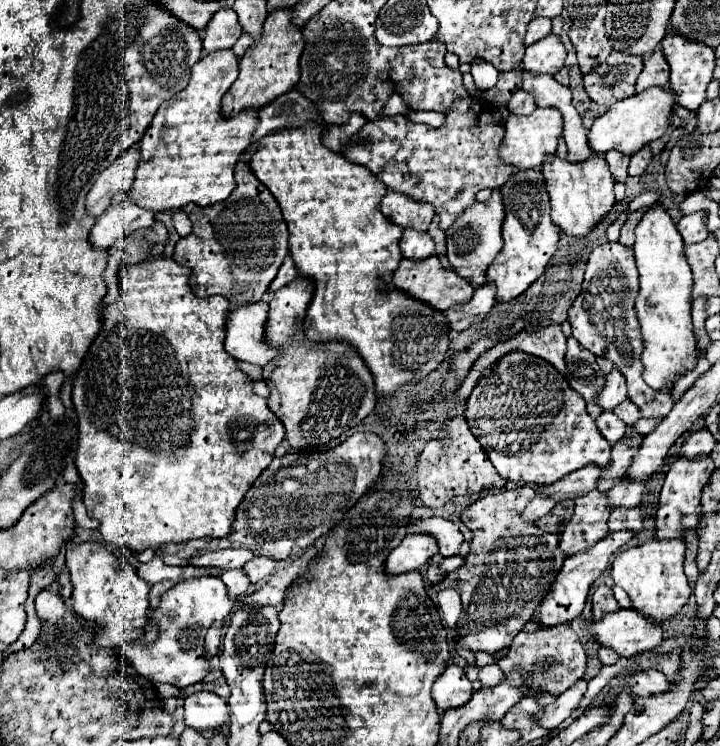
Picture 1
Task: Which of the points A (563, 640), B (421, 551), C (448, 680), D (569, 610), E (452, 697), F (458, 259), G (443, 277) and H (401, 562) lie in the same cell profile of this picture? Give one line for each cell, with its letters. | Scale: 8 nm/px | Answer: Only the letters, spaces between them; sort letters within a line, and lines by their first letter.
A
B H
C E
D
F
G

